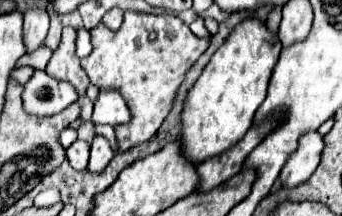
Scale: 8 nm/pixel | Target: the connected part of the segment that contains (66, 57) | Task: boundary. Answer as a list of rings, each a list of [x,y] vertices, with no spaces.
[[[66,27],[63,30],[61,44],[57,46],[57,50],[53,52],[45,72],[49,76],[53,76],[55,80],[65,80],[69,84],[75,86],[79,96],[85,96],[89,82],[87,72],[81,68],[81,60],[76,54],[76,31],[71,27]]]

